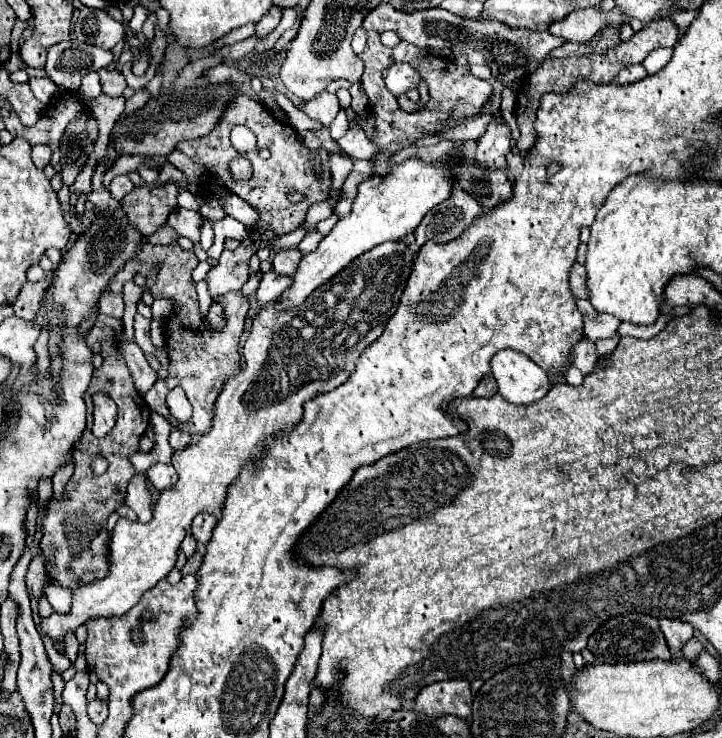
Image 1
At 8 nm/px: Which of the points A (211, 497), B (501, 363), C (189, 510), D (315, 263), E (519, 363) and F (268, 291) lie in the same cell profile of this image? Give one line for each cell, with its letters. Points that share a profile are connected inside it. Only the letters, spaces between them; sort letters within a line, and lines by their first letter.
A C
B E
D
F

